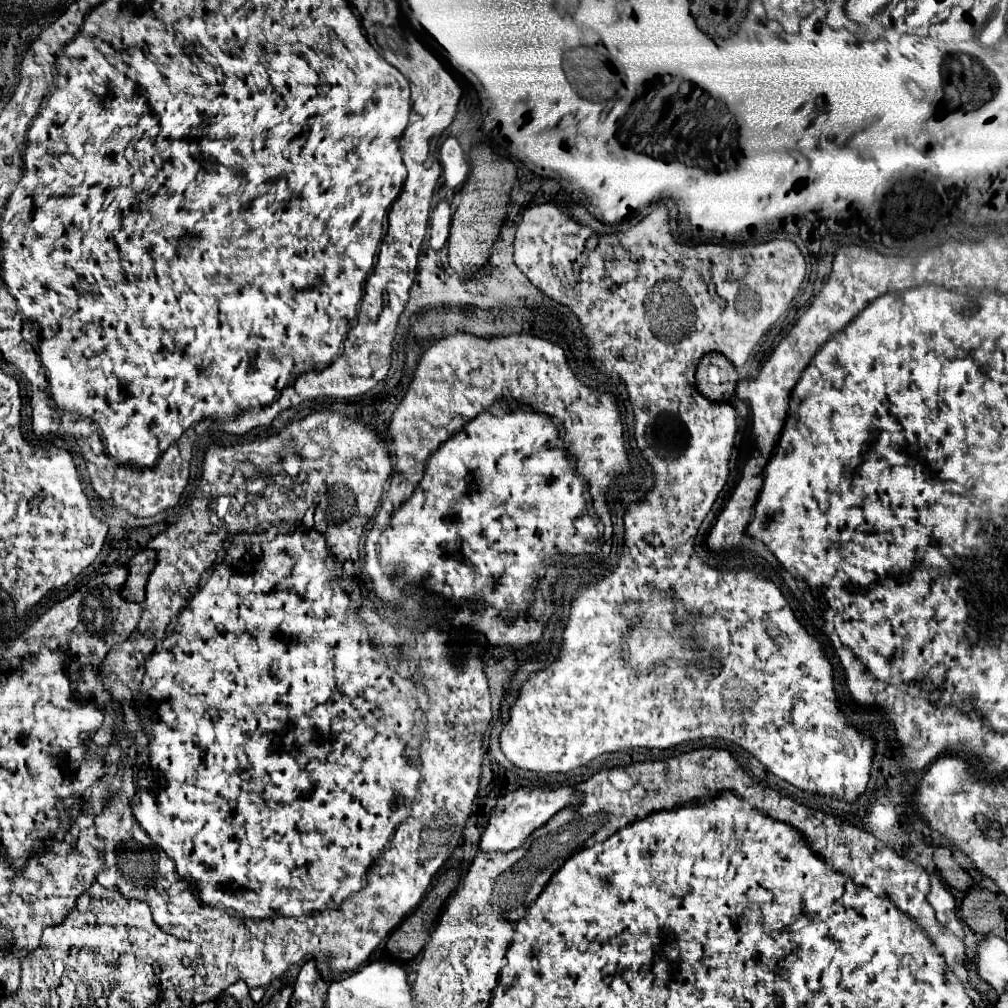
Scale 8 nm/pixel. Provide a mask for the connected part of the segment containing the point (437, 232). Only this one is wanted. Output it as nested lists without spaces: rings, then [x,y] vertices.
[[[441,200],[433,212],[431,212],[431,234],[429,234],[429,244],[433,250],[441,250],[449,238],[449,228],[451,228],[451,208],[447,200]]]

